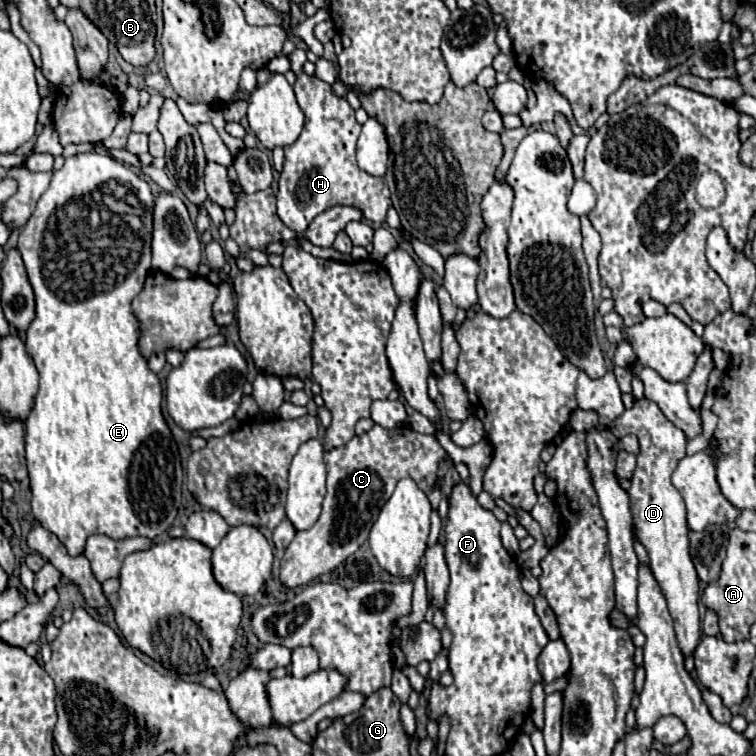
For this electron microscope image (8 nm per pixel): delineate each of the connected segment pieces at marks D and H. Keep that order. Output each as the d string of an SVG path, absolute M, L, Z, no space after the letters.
M636 400L634 408L626 410L620 418L610 424L614 436L636 434L640 440L638 466L632 476L632 486L628 490L632 524L638 542L646 548L650 558L650 570L666 598L668 610L674 618L674 628L678 634L678 644L686 656L694 652L700 642L700 616L698 616L698 576L690 560L690 540L686 524L686 508L680 492L674 488L670 476L678 462L686 456L686 434L674 428L670 420L660 412L660 408L650 400Z
M294 50L292 54L288 54L290 64L292 64L292 72L296 74L296 82L294 82L294 92L296 92L296 100L306 116L306 124L304 130L300 134L300 138L284 148L284 168L280 172L280 180L278 180L278 216L280 220L292 228L292 230L306 230L306 226L312 222L314 216L318 216L320 212L324 212L330 206L354 206L358 208L362 214L366 214L366 220L380 224L386 220L386 212L392 206L390 200L390 190L386 186L386 178L382 176L370 176L366 172L362 172L356 164L356 140L360 134L360 124L354 118L354 110L350 108L350 104L346 102L346 98L338 98L330 84L322 82L316 76L308 76L302 66L306 62L306 52L304 50Z

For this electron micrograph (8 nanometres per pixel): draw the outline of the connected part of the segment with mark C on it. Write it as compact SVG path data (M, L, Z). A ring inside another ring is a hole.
M374 426L370 432L354 436L348 444L328 450L324 454L328 480L322 514L310 530L298 532L286 548L280 570L282 584L294 588L332 572L350 554L354 554L364 540L368 540L374 518L392 496L398 480L410 476L418 488L428 494L434 486L438 464L444 458L448 458L448 454L434 436L418 434L410 426L394 430Z

